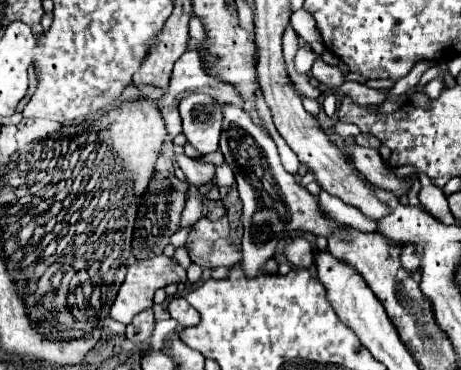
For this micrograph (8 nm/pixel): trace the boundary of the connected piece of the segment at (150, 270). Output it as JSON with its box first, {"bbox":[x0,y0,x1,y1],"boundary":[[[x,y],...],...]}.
{"bbox":[111,255,187,323],"boundary":[[[159,255],[159,257],[151,257],[147,261],[137,261],[133,265],[127,267],[127,279],[125,283],[121,285],[119,293],[117,293],[117,299],[111,307],[111,317],[115,321],[121,321],[121,323],[131,323],[133,317],[145,309],[149,309],[153,305],[153,295],[157,289],[161,287],[167,287],[171,283],[185,283],[187,281],[187,275],[185,275],[185,269],[179,267],[175,263],[175,259],[169,259],[165,255]]]}

